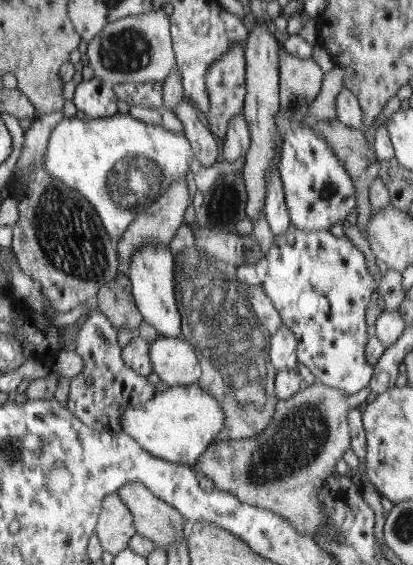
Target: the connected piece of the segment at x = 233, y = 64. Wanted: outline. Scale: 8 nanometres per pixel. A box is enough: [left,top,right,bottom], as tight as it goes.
[203,41,246,145]

